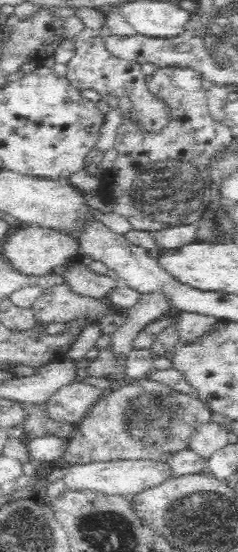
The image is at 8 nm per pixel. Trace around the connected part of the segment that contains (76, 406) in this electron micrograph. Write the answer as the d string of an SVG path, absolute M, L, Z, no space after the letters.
M72 381L58 388L49 398L49 413L55 419L79 423L91 405L106 391L90 383Z

